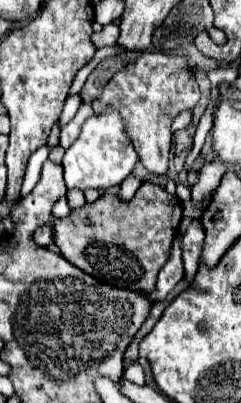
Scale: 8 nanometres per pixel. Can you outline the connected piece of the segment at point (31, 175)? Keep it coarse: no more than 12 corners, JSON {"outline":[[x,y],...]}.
{"outline":[[40,147],[28,163],[22,195],[28,195],[40,179],[42,163],[50,147]]}

